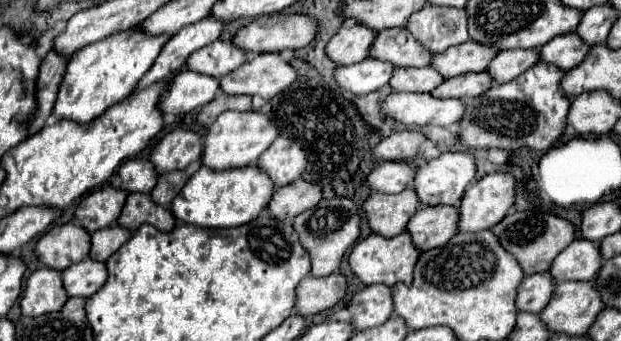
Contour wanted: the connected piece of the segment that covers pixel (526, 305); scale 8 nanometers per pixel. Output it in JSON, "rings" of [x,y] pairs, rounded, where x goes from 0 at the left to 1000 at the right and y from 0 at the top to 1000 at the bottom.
{"rings":[[[882,804],[844,809],[831,862],[834,915],[866,921],[882,891],[889,850],[892,850],[892,827],[889,815],[882,815]]]}

